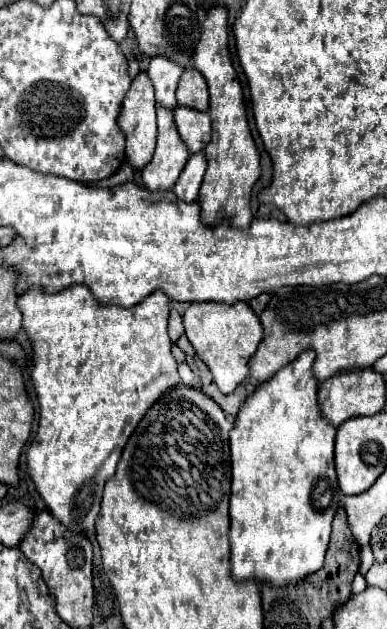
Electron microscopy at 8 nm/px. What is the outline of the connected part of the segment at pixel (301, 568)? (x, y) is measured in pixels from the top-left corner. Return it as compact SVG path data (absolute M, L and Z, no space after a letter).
M314 351L300 353L244 401L230 431L232 487L230 487L230 575L234 581L254 579L274 587L302 581L320 571L330 539L330 525L340 501L334 473L336 429L318 413L318 381L312 375Z

